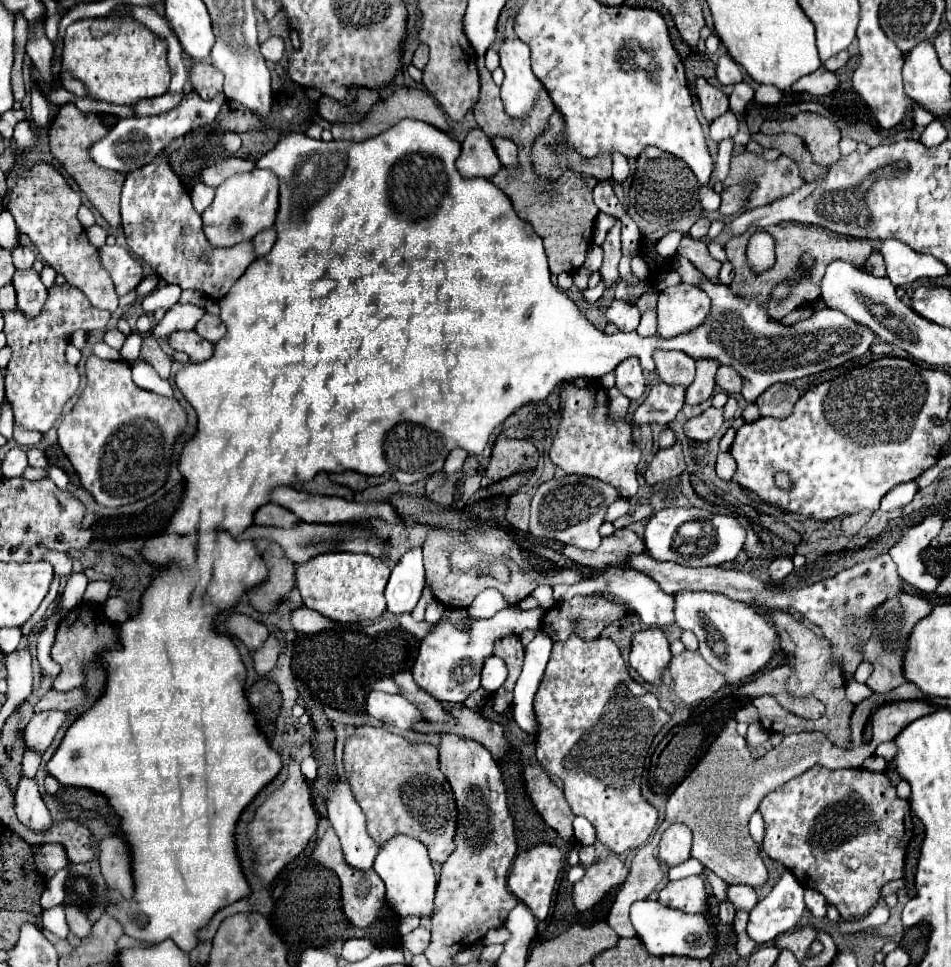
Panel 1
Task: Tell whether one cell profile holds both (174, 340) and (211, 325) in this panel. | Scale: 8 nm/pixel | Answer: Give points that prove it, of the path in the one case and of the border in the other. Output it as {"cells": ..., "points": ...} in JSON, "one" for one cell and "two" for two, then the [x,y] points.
{"cells":"two","points":[[194,330],[201,338],[205,338],[205,340],[214,345]]}

